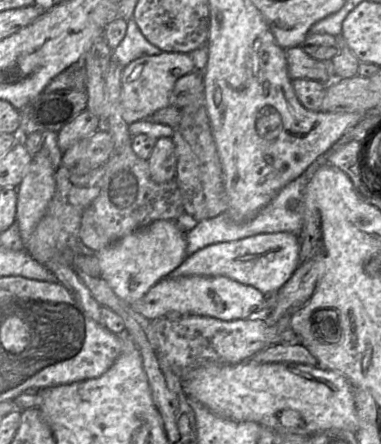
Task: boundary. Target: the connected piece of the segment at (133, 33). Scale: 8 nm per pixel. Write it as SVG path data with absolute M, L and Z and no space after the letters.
M128 20L126 35L119 46L112 51L112 59L122 67L126 67L134 60L161 53L163 52L159 48L144 37L135 21Z

